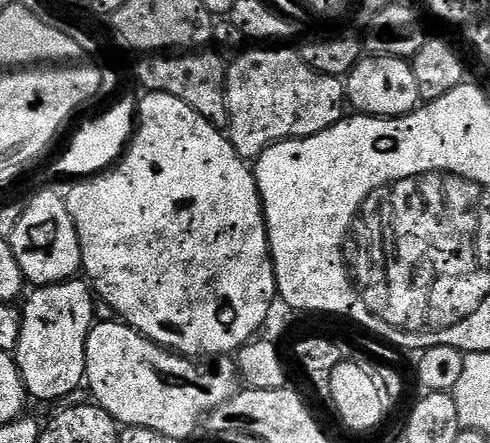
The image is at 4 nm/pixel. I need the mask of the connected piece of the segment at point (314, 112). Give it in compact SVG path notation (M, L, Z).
M248 47L227 66L224 94L228 108L226 136L234 151L245 159L255 159L270 145L279 141L298 141L302 137L318 135L334 127L346 113L346 85L339 77L319 73L305 63L303 56L292 47Z

